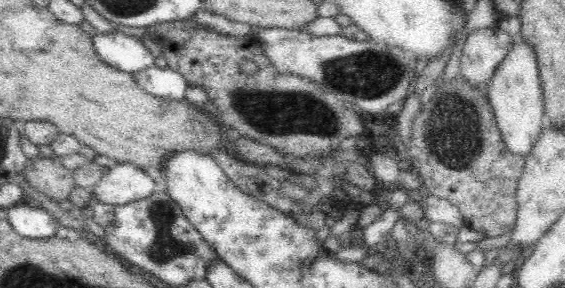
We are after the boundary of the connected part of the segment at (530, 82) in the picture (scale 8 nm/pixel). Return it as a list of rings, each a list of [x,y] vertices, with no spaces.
[[[520,35],[515,36],[507,55],[497,67],[488,81],[488,100],[494,110],[496,124],[507,150],[526,157],[538,140],[542,130],[541,118],[544,114],[543,92],[535,48],[523,42]]]

